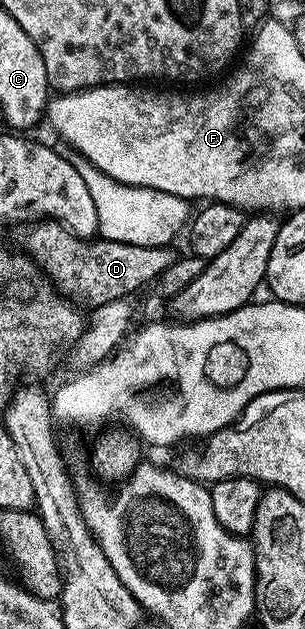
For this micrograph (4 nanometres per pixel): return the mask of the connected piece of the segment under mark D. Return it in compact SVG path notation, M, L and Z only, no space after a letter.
M51 219L34 221L21 229L24 230L16 237L20 244L17 246L44 270L58 292L76 303L86 301L90 307L136 295L143 285L151 286L178 256L172 245L138 247L134 243L118 243L111 239L79 237Z

